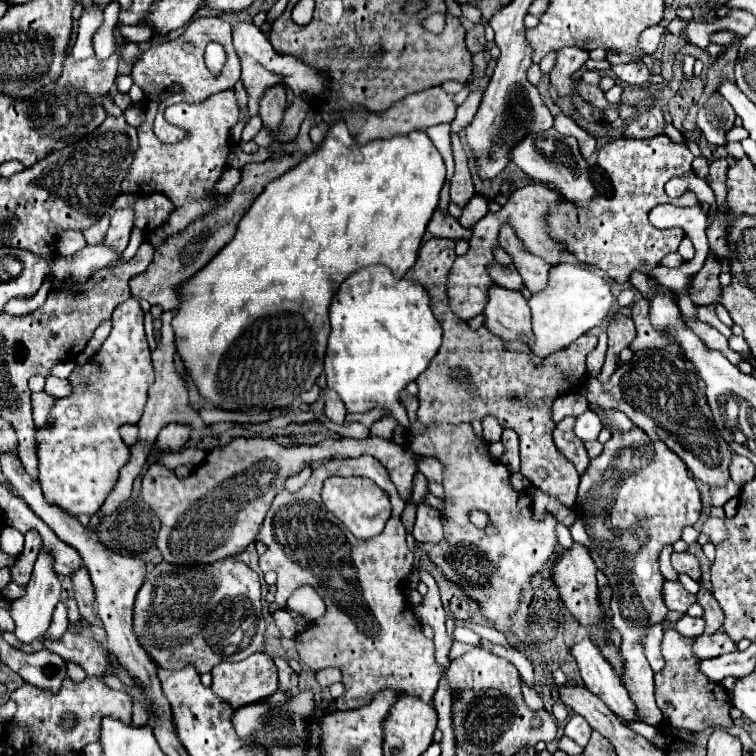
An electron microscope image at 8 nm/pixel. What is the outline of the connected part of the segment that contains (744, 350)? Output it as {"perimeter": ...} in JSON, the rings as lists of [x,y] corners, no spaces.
{"perimeter":[[[732,334],[732,336],[730,336],[730,340],[728,340],[728,346],[730,346],[732,350],[743,354],[743,356],[748,357],[751,355],[750,348],[748,344],[744,342],[744,338],[742,338],[742,336],[734,336],[734,334]]]}

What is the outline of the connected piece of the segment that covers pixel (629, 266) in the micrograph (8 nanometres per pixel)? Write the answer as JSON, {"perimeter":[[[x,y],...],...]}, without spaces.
{"perimeter":[[[666,134],[648,140],[614,138],[606,142],[598,150],[598,166],[612,182],[610,196],[596,196],[592,210],[580,210],[580,206],[572,206],[572,202],[564,202],[564,198],[560,198],[560,206],[556,206],[556,210],[552,210],[552,218],[548,218],[552,238],[556,238],[556,242],[564,242],[566,252],[574,254],[580,262],[604,270],[610,280],[620,284],[628,282],[634,270],[644,272],[642,266],[648,266],[648,270],[656,268],[666,254],[678,250],[684,230],[658,230],[648,222],[648,212],[658,204],[694,206],[698,202],[690,190],[680,198],[670,198],[664,192],[664,184],[670,178],[684,176],[692,170],[692,160],[694,156],[688,146],[672,142]]]}

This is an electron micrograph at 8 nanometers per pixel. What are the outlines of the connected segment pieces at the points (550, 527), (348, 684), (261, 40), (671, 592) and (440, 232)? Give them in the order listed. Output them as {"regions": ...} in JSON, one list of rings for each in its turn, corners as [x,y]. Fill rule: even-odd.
{"regions":[[[[406,390],[400,392],[400,402],[404,402],[404,408],[408,412],[408,418],[412,422],[412,428],[410,428],[410,434],[408,436],[408,446],[420,454],[420,456],[430,456],[430,458],[438,458],[444,466],[444,480],[442,480],[442,486],[444,486],[444,492],[446,492],[446,498],[448,502],[444,500],[446,504],[446,510],[442,512],[442,524],[444,524],[444,540],[434,544],[430,548],[430,560],[440,566],[440,570],[444,572],[444,576],[456,584],[462,584],[466,586],[466,594],[476,600],[484,612],[484,616],[488,620],[494,622],[496,630],[510,630],[510,624],[508,624],[508,618],[512,612],[518,610],[518,598],[520,598],[520,590],[522,590],[522,584],[526,584],[530,580],[530,576],[534,572],[538,572],[548,560],[554,558],[556,554],[556,534],[554,534],[554,528],[556,528],[556,518],[554,516],[546,516],[544,522],[532,522],[532,500],[526,492],[516,492],[510,488],[510,472],[500,464],[500,462],[492,462],[488,456],[486,456],[486,444],[478,440],[478,436],[474,434],[472,426],[470,424],[460,424],[453,426],[447,423],[441,425],[425,426],[418,424],[418,416],[416,416],[416,410],[418,410],[418,396],[412,396],[408,394]],[[470,510],[486,510],[490,520],[494,520],[498,524],[498,534],[494,536],[488,536],[484,530],[476,528],[470,520],[468,520],[468,512]]],[[[358,456],[350,460],[332,460],[316,466],[306,486],[300,488],[298,492],[294,494],[286,490],[278,492],[256,534],[256,540],[268,546],[266,554],[260,556],[260,570],[262,572],[274,570],[277,574],[275,603],[284,605],[296,588],[312,586],[328,606],[326,616],[310,622],[310,626],[296,636],[296,648],[300,660],[306,666],[310,666],[314,672],[326,666],[334,666],[342,672],[342,684],[346,692],[340,698],[336,698],[338,710],[352,710],[358,706],[366,706],[380,690],[400,690],[400,696],[412,694],[412,696],[420,696],[420,700],[424,702],[432,702],[436,694],[436,686],[440,682],[440,674],[444,674],[444,670],[440,670],[440,664],[434,660],[432,639],[422,634],[420,622],[414,616],[414,610],[408,606],[404,596],[404,578],[412,570],[412,560],[414,560],[412,550],[406,546],[406,530],[400,522],[400,514],[404,506],[406,504],[398,496],[396,486],[390,482],[386,468],[376,458]],[[330,476],[364,476],[376,482],[384,492],[390,492],[392,516],[382,534],[370,540],[354,538],[350,530],[336,516],[332,516],[332,512],[326,510],[326,506],[320,500],[320,492],[324,480]]],[[[236,24],[232,28],[232,38],[234,38],[234,50],[240,58],[242,64],[242,78],[240,82],[244,84],[246,92],[248,92],[248,114],[244,120],[240,120],[232,130],[230,130],[230,140],[236,144],[240,140],[240,134],[244,130],[244,126],[248,124],[250,118],[258,116],[258,104],[260,98],[264,96],[264,90],[268,90],[274,84],[286,84],[292,88],[292,92],[308,102],[314,96],[320,96],[322,92],[326,92],[326,84],[328,84],[328,76],[322,70],[312,70],[310,66],[304,66],[304,62],[296,60],[292,54],[278,54],[272,44],[268,42],[268,36],[260,32],[260,28],[256,28],[254,24]]],[[[664,582],[662,590],[664,590],[664,602],[666,602],[668,610],[686,612],[688,606],[696,602],[696,596],[688,594],[686,590],[682,590],[680,582]]],[[[440,208],[436,210],[432,222],[428,224],[428,232],[430,232],[432,236],[438,236],[438,238],[454,238],[454,240],[462,240],[462,238],[470,240],[470,236],[472,236],[470,230],[462,228],[462,226],[456,222],[454,216],[450,216],[450,214],[446,216]]]]}

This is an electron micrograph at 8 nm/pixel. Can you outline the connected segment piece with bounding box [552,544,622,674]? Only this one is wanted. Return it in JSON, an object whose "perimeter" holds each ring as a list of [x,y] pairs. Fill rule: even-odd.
{"perimeter":[[[572,544],[568,550],[564,550],[562,556],[556,558],[554,566],[552,566],[552,582],[554,588],[560,596],[560,602],[564,602],[564,606],[572,612],[572,616],[586,626],[588,634],[592,636],[592,640],[596,642],[596,646],[600,648],[600,652],[604,654],[604,658],[616,668],[618,674],[622,674],[622,658],[620,658],[620,650],[616,650],[612,644],[608,644],[606,640],[606,632],[602,630],[600,618],[602,618],[602,610],[598,604],[598,584],[596,584],[596,564],[592,562],[592,556],[588,554],[588,550],[584,550],[584,546],[580,544]]]}

